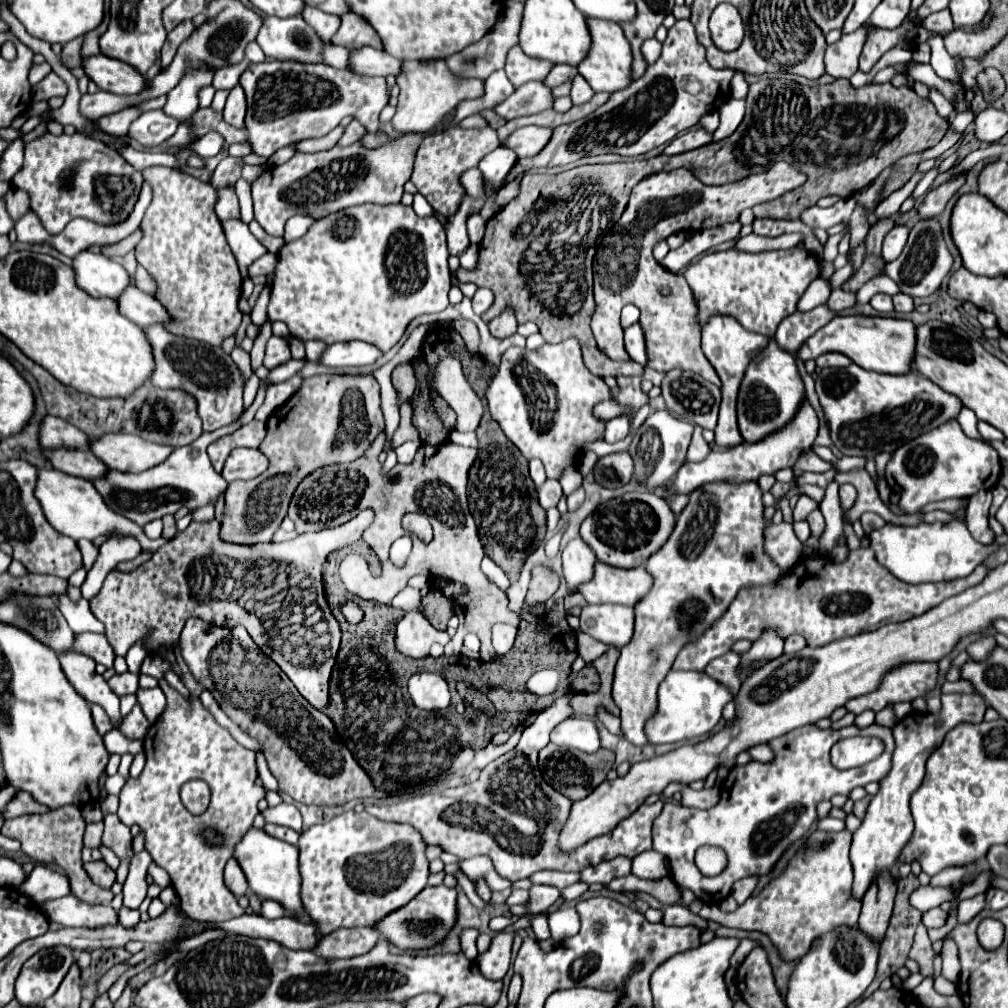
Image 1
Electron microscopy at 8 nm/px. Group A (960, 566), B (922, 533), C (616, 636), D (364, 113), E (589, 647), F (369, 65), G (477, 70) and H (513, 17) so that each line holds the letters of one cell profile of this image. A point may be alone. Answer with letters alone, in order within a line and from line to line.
A B
C
D
E
F
G H

